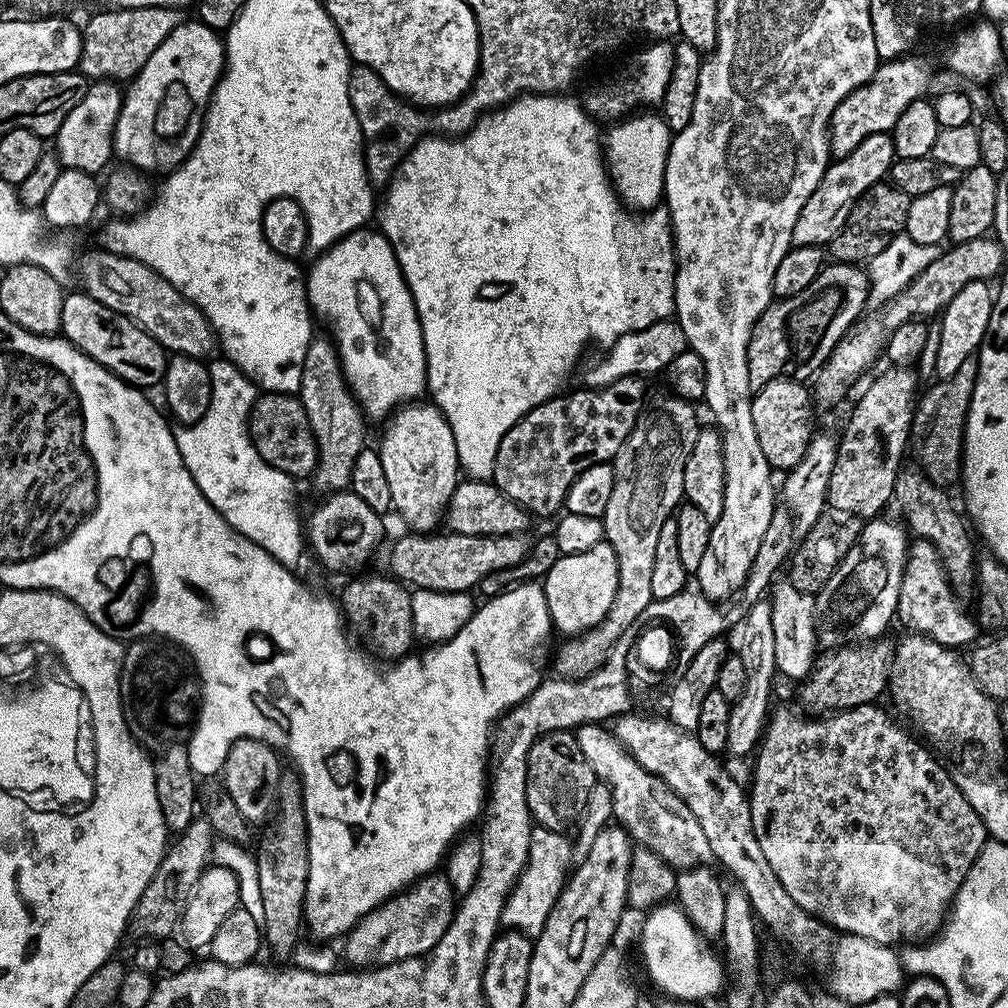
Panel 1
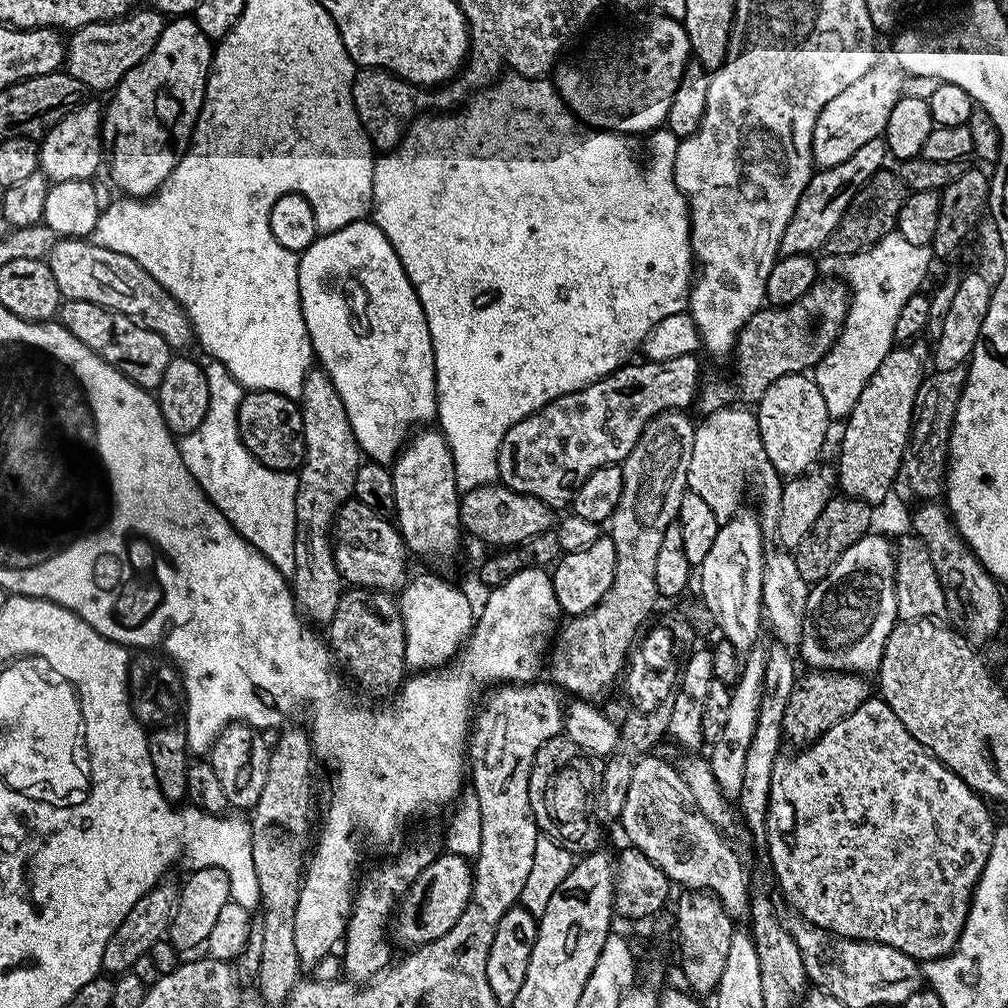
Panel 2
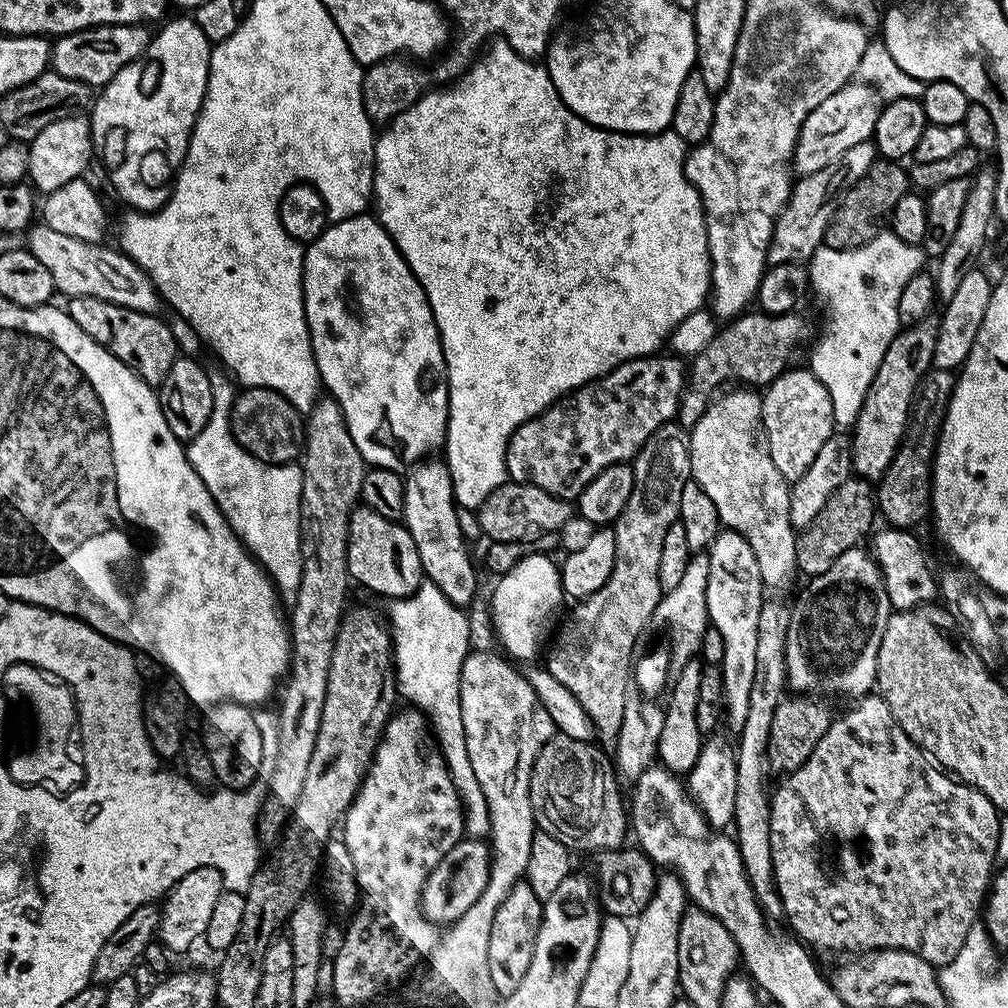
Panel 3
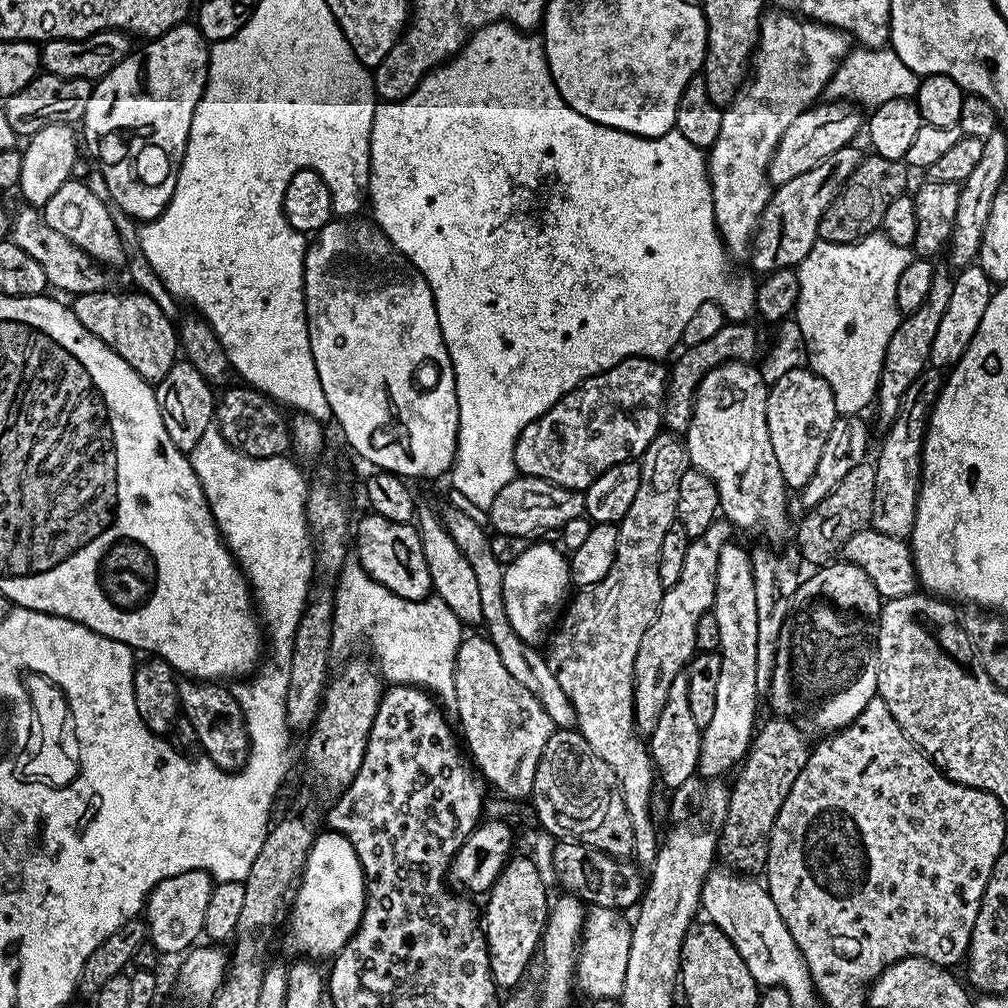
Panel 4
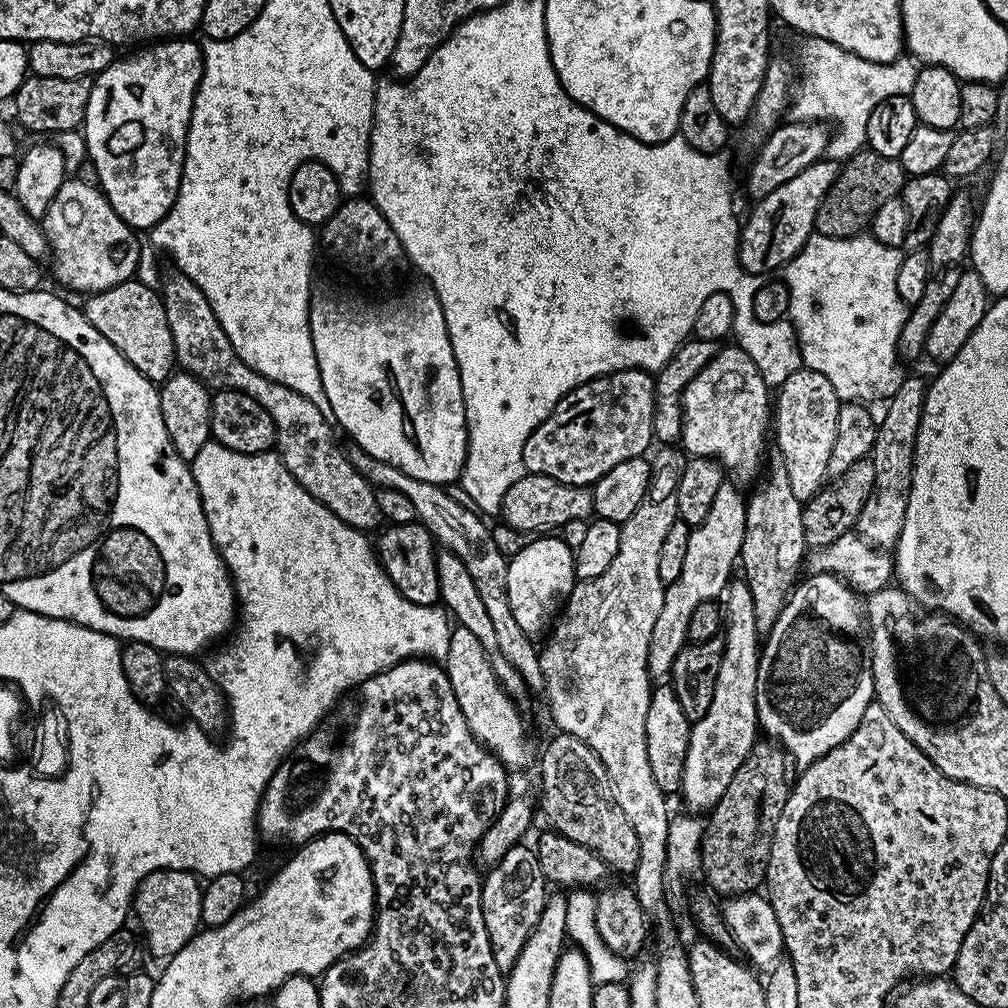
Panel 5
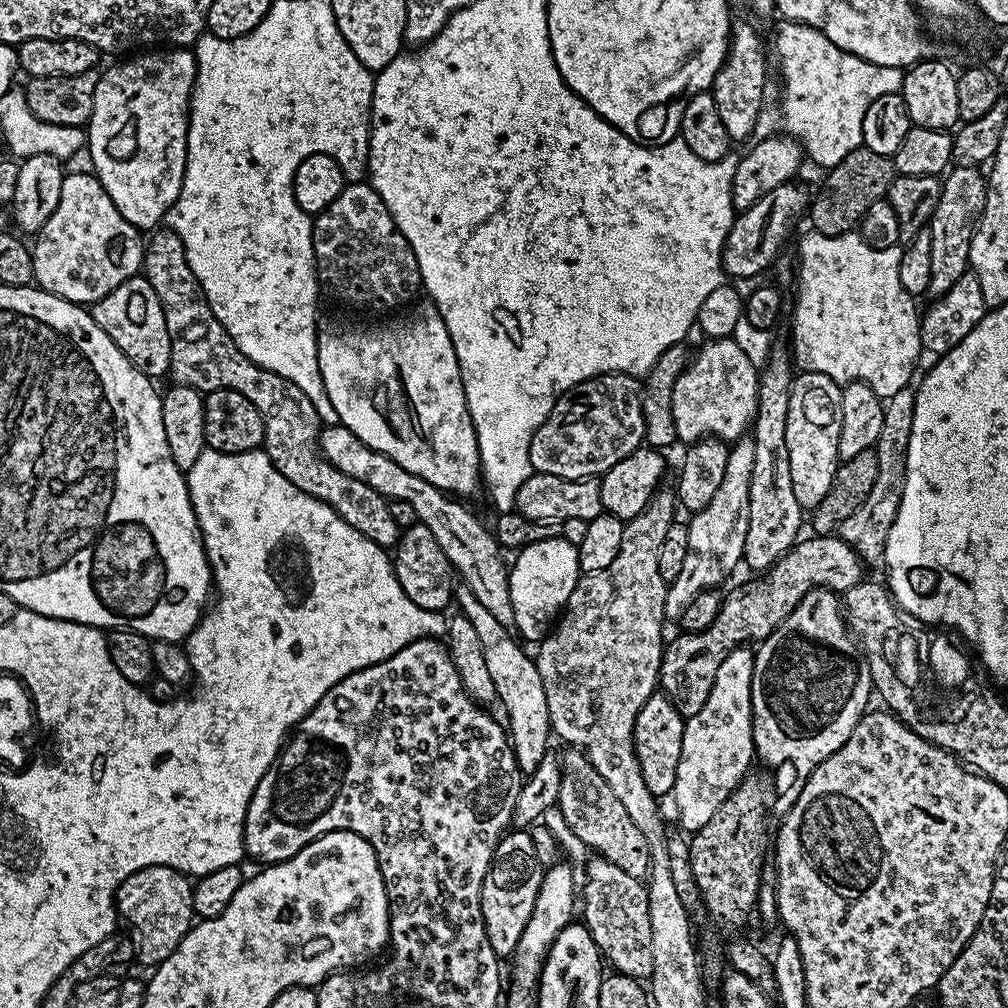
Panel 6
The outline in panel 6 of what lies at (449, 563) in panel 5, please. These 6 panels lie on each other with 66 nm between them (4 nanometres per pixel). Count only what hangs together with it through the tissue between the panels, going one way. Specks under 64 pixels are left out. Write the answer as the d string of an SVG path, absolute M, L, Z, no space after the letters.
M463 586L457 588L454 592L455 603L460 603L459 611L470 618L470 626L474 626L474 634L478 634L482 658L486 658L486 670L490 670L490 682L494 682L495 699L504 703L504 712L508 715L506 731L512 752L516 755L521 773L531 774L538 770L542 758L549 755L548 739L554 736L550 710L546 706L546 686L542 686L542 674L538 674L535 659L524 653L525 645L509 629L504 628L498 618L494 618L494 614L490 614L490 610L478 602L478 598L474 598L472 591Z

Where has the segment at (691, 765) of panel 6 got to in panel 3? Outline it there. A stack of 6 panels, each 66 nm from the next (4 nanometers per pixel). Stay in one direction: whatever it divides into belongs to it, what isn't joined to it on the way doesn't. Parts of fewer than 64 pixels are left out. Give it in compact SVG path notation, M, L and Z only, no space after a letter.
M731 530L721 531L720 535L707 549L710 558L710 578L706 578L706 606L711 627L722 633L722 642L726 642L726 654L718 666L718 678L724 684L724 712L726 720L739 730L746 722L746 710L750 706L750 690L754 686L754 657L758 651L758 614L762 614L762 606L766 599L766 589L762 582L762 574L758 570L758 558L754 558L754 550L750 550L750 542L742 538L742 534Z

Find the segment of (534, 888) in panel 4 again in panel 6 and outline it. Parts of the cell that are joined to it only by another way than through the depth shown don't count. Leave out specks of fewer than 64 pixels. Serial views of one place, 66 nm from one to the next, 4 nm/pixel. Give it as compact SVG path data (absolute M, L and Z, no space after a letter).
M512 830L501 835L492 855L492 864L482 882L482 918L486 938L496 956L511 957L518 946L518 938L522 938L522 930L526 930L530 914L534 914L534 898L538 898L538 886L542 886L544 870L545 865L540 864L538 854L534 854L531 831Z

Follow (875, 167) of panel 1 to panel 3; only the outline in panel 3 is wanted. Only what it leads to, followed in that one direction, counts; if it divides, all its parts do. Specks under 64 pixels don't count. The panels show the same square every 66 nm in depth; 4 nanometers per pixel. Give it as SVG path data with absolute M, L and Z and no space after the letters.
M872 140L858 142L858 146L846 150L846 154L842 154L842 158L838 158L830 166L822 166L822 170L814 170L814 174L799 177L792 185L792 192L783 210L776 215L776 225L768 247L768 264L807 262L814 250L822 247L826 226L830 226L830 218L834 218L840 197L856 185L858 178L862 178L862 174L870 170L877 158L876 145Z

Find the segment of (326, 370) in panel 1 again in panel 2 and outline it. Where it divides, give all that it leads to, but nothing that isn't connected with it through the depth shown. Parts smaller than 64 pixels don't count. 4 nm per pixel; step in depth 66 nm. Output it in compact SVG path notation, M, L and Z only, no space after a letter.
M313 366L308 369L304 394L298 403L304 423L306 454L298 469L296 565L290 577L290 587L297 609L309 621L312 619L313 625L326 626L334 618L334 610L338 610L338 602L346 590L345 580L335 565L334 521L340 508L353 499L352 491L362 463L362 453L354 438L350 418L346 418L346 406L342 406L342 398L338 398L338 390L334 390L334 382L330 382L323 368Z

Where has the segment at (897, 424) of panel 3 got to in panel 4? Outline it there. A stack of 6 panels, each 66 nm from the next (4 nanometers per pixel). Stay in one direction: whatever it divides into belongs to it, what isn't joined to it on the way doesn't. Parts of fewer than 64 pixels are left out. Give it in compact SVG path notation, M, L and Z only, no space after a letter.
M937 266L934 270L934 282L930 282L930 294L926 294L926 302L918 306L918 310L907 313L890 338L890 346L886 346L886 358L880 375L880 389L876 392L874 408L880 411L884 422L890 422L898 414L900 400L906 394L910 382L918 378L925 368L929 367L930 346L934 346L934 334L942 322L942 314L946 314L946 305L950 302L950 293L954 291L954 276L947 267Z

